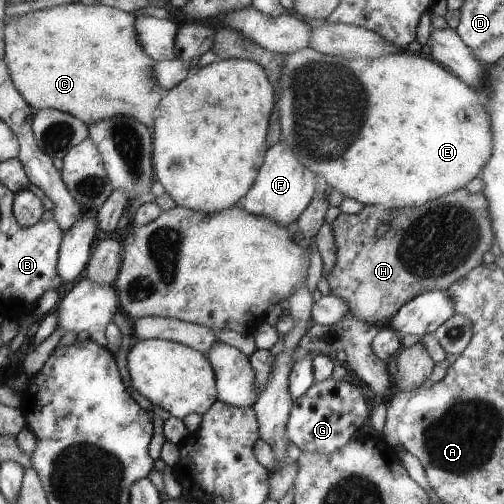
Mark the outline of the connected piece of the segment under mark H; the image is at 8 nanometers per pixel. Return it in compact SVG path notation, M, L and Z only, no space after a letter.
M457 189L420 207L389 210L382 206L366 205L360 214L341 213L331 226L336 244L336 263L326 278L330 283L330 293L348 306L349 315L354 319L379 325L394 317L420 294L432 290L446 291L483 264L484 254L494 244L487 199L481 192L472 194L465 189Z

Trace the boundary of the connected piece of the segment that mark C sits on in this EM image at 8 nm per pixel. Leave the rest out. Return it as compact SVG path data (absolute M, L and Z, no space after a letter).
M82 2L69 3L66 5L52 6L46 9L37 9L24 15L15 15L7 18L5 38L8 34L8 54L6 54L7 70L12 70L12 82L16 82L16 88L20 94L24 94L26 102L38 112L41 109L55 109L65 114L74 116L82 120L87 126L100 120L125 115L133 117L136 121L143 123L145 126L155 125L155 110L158 109L159 103L165 94L159 87L156 87L155 81L151 78L151 69L155 61L150 59L137 42L134 31L135 18L127 11L122 11L105 5L86 5Z

